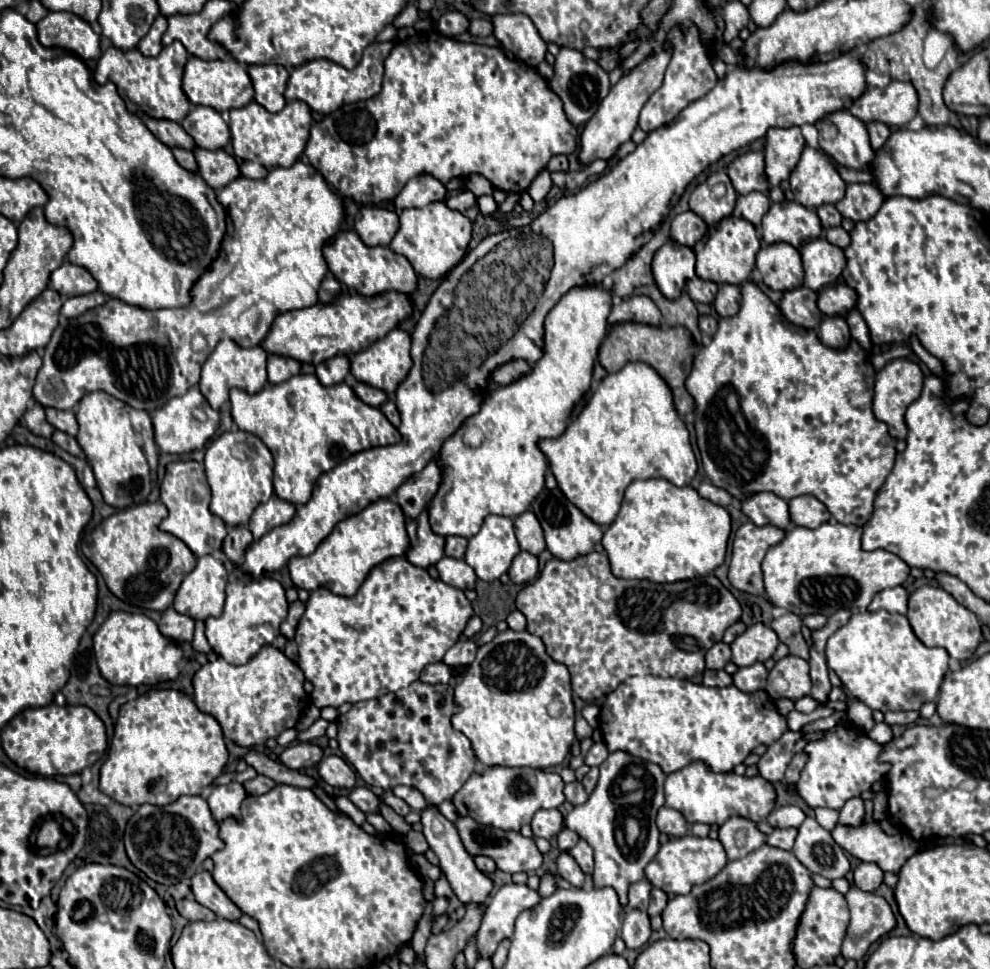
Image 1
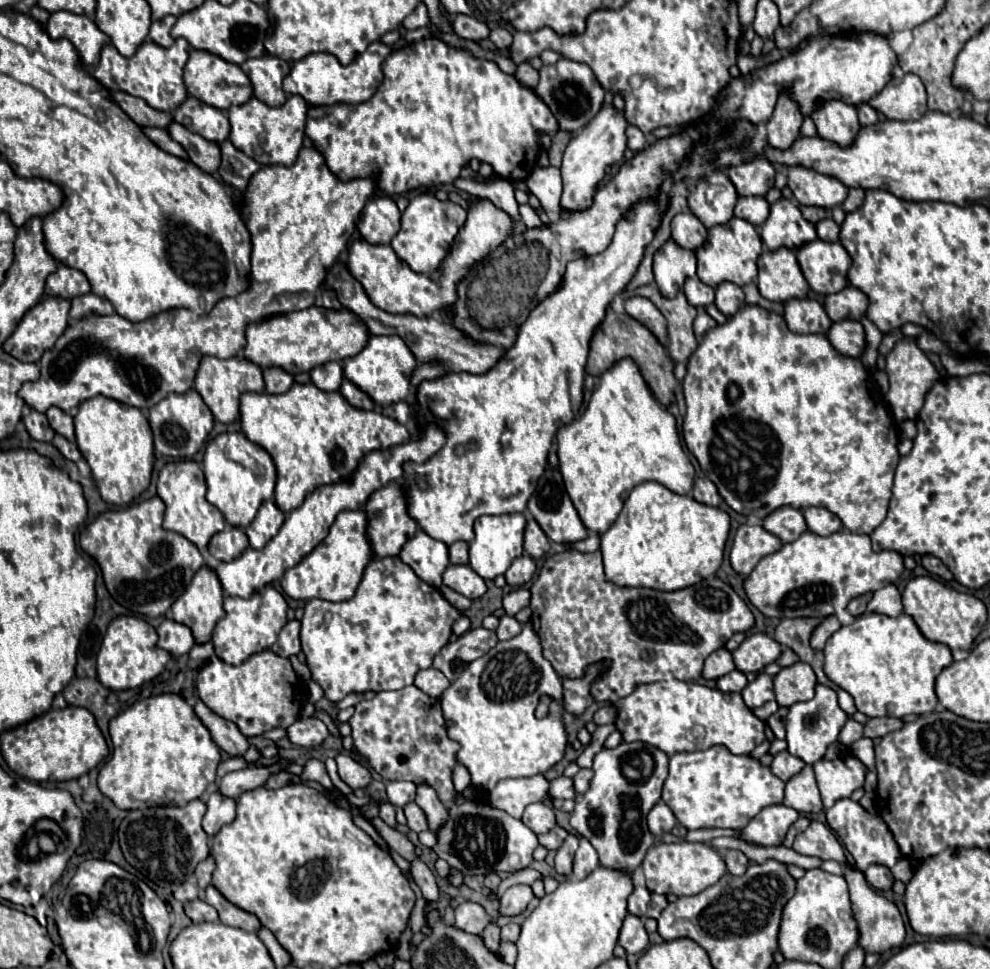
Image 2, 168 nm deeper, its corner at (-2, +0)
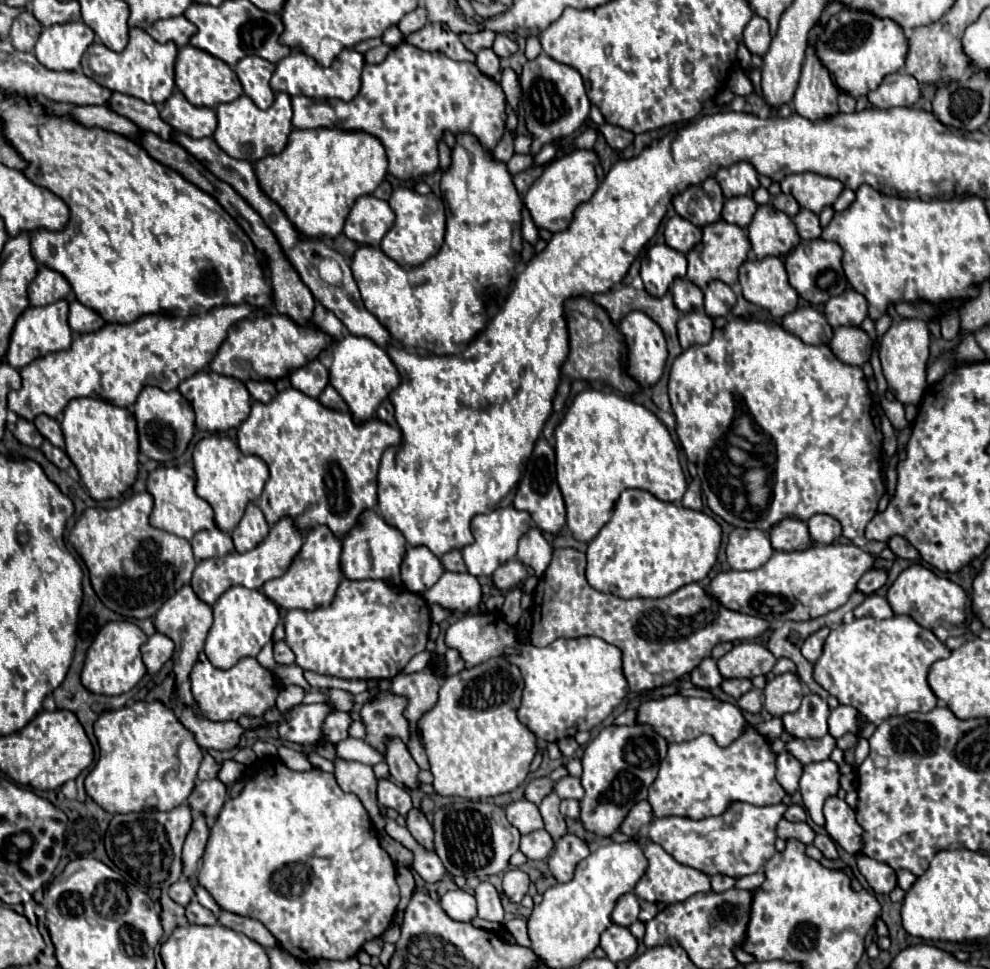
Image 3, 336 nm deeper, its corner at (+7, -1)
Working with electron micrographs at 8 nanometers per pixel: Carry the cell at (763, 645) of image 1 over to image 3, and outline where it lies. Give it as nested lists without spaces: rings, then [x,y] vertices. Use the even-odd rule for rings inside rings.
[[[742,641],[720,657],[716,665],[724,679],[752,679],[756,675],[768,675],[776,665],[776,657],[764,645]]]

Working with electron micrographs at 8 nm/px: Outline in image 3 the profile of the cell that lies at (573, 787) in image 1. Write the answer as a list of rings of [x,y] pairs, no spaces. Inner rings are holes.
[[[540,777],[540,779],[532,779],[528,785],[526,785],[526,789],[524,789],[524,797],[528,799],[528,801],[532,801],[532,803],[540,803],[540,799],[544,797],[544,795],[548,795],[548,791],[552,791],[554,789],[554,781],[550,779],[550,777]]]

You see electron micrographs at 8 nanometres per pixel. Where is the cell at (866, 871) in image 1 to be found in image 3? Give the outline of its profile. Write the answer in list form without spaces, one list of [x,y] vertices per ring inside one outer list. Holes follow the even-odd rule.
[[[860,855],[858,869],[866,877],[874,893],[890,893],[896,887],[896,871],[886,863],[876,863],[876,859],[868,859],[866,855]]]

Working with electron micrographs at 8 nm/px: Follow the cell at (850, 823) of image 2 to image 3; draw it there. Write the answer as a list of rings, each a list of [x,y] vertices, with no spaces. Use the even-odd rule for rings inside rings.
[[[828,797],[824,803],[826,831],[848,853],[860,851],[860,827],[856,827],[854,809],[840,797]]]

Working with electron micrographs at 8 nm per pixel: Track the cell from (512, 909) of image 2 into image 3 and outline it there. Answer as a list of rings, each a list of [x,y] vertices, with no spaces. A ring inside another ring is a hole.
[[[510,869],[504,873],[504,895],[512,901],[522,901],[522,897],[528,893],[528,885],[530,885],[530,877],[528,873],[520,871],[520,869]]]

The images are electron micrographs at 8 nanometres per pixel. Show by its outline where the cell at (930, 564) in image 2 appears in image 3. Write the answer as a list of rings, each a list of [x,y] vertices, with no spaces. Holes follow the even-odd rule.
[[[894,535],[894,537],[890,537],[888,539],[888,547],[892,549],[892,553],[896,555],[896,557],[902,557],[902,559],[910,559],[910,561],[916,561],[916,559],[920,559],[920,555],[918,555],[918,551],[904,539],[904,537],[900,537],[900,535]]]

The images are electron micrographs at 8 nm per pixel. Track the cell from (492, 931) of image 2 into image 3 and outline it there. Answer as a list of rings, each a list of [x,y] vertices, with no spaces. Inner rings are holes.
[[[480,883],[476,887],[476,901],[478,901],[478,917],[480,919],[502,923],[504,909],[502,909],[500,895],[492,883]]]

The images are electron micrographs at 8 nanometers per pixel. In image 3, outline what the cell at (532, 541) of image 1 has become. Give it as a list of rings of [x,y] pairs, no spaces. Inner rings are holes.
[[[530,527],[518,543],[518,561],[532,567],[536,577],[542,577],[552,559],[552,545],[544,539],[538,527]]]

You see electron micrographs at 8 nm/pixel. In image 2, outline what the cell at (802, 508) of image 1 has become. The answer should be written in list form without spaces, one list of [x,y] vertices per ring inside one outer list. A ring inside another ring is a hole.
[[[821,506],[805,508],[803,516],[805,516],[805,522],[807,522],[807,528],[811,532],[819,534],[819,536],[829,536],[829,534],[841,530],[841,520]]]

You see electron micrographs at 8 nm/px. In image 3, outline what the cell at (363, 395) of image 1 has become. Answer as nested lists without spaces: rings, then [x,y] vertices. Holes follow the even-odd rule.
[[[328,385],[328,387],[320,393],[318,401],[320,401],[324,407],[328,407],[328,409],[334,409],[334,411],[348,411],[344,399],[338,395],[338,391],[336,391],[332,385]]]

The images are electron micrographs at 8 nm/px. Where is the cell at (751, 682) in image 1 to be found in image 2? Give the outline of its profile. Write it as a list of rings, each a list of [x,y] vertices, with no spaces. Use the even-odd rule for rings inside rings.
[[[759,672],[757,678],[751,680],[751,682],[743,688],[741,696],[743,696],[743,700],[745,700],[745,704],[747,704],[749,708],[759,708],[759,706],[763,706],[765,702],[769,702],[769,700],[775,698],[775,696],[773,696],[773,678],[771,678],[769,674],[765,674],[765,672]]]

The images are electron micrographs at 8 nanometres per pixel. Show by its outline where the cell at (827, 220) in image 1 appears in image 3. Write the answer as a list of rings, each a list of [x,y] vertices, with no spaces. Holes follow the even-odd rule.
[[[780,193],[780,195],[772,197],[772,205],[774,205],[776,209],[784,211],[784,213],[790,215],[790,217],[796,215],[796,211],[800,209],[798,203],[796,203],[796,199],[792,199],[792,195],[786,195],[786,193]]]

